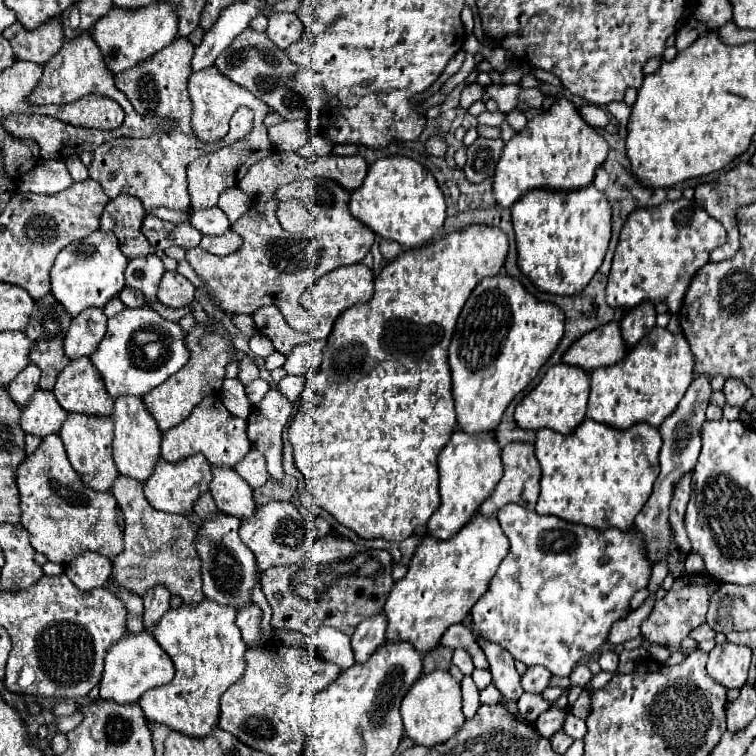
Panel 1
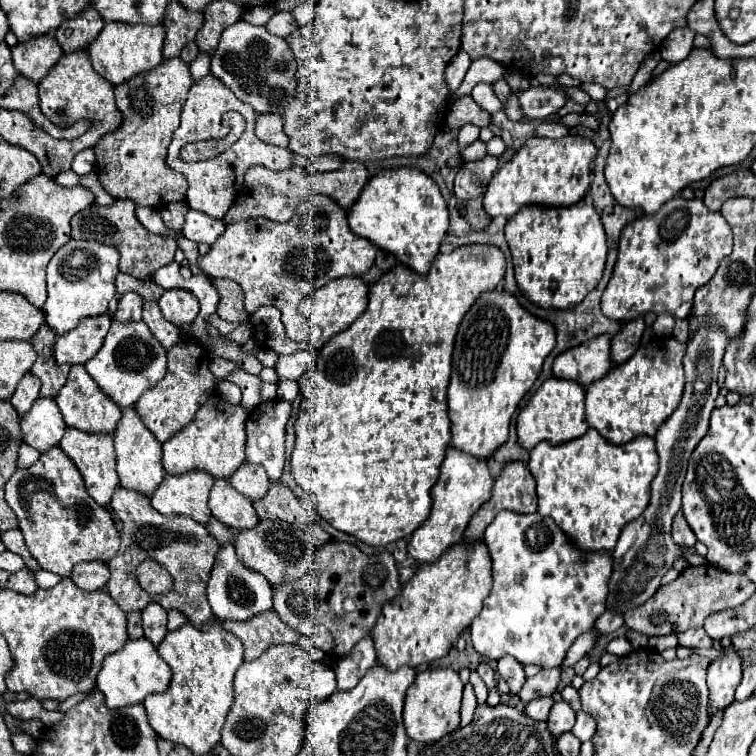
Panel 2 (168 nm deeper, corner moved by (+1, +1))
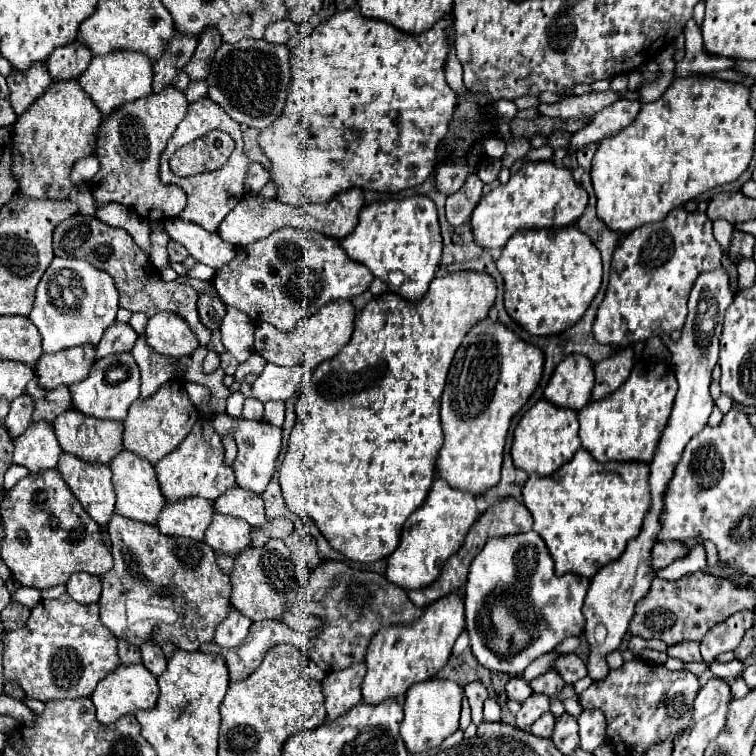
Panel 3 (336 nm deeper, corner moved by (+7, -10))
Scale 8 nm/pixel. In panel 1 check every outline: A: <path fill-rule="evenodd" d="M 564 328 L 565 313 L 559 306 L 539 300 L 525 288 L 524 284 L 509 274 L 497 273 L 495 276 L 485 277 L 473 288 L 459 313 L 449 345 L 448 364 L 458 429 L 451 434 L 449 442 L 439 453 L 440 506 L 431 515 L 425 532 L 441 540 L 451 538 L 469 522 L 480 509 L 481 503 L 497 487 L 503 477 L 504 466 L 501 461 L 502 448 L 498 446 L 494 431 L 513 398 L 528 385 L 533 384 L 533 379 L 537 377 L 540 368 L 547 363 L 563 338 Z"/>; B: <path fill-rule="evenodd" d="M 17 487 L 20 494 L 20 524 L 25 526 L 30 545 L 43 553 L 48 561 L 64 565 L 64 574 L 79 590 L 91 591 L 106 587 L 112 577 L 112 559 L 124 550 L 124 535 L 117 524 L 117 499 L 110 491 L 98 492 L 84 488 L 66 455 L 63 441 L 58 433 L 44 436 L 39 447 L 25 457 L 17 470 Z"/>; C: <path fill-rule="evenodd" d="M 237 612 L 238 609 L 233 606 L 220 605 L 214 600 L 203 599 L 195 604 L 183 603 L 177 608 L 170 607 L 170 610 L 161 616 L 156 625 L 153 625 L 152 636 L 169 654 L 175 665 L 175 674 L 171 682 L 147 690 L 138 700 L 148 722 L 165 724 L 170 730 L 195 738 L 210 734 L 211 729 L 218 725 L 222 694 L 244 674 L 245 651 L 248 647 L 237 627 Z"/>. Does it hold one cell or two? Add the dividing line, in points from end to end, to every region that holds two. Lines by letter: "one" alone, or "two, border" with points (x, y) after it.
A: two, border (458, 429), (463, 429), (468, 433), (493, 433)
B: two, border (111, 559), (97, 551), (86, 550), (78, 553), (63, 564)
C: one

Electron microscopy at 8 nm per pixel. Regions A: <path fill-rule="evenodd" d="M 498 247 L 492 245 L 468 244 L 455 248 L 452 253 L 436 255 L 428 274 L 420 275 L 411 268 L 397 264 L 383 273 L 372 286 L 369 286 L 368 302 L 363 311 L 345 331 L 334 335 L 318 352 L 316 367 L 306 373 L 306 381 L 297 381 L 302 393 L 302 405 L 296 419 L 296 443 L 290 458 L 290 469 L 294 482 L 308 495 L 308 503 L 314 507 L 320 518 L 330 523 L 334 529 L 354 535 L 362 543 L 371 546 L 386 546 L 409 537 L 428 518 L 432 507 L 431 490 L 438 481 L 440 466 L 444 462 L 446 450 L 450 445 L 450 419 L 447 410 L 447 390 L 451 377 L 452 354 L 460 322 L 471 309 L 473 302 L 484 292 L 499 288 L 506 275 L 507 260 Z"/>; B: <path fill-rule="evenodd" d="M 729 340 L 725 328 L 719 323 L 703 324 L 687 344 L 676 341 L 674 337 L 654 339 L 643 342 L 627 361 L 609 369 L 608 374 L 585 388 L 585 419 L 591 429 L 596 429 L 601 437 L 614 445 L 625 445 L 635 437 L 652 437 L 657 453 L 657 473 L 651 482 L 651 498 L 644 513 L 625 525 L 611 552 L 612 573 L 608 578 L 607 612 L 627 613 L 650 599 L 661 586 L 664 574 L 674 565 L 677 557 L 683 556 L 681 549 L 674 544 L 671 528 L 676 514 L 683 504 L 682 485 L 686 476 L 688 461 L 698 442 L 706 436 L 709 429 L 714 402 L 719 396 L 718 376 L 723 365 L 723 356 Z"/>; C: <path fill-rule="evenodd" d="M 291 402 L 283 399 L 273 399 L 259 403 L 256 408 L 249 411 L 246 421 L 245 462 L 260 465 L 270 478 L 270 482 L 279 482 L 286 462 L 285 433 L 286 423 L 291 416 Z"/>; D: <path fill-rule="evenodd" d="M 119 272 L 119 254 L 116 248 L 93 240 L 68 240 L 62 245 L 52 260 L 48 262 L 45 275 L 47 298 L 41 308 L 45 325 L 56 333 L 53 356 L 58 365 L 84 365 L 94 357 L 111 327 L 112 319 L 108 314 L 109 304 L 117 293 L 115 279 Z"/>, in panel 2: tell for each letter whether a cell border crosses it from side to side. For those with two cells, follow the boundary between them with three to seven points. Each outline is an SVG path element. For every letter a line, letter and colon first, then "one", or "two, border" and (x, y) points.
A: one
B: two, border (686, 344), (681, 358), (684, 371), (681, 399), (677, 407), (659, 425), (653, 437)
C: one
D: two, border (107, 314), (86, 316), (70, 331), (56, 336)

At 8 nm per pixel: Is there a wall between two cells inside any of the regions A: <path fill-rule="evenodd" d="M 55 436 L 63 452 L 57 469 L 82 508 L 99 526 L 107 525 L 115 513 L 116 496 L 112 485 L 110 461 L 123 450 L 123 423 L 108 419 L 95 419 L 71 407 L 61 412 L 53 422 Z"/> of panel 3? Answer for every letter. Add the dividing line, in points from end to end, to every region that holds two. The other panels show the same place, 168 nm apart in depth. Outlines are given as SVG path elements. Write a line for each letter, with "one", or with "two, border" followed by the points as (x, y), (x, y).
A: two, border (63, 451), (77, 455), (87, 461), (99, 461), (108, 465)

